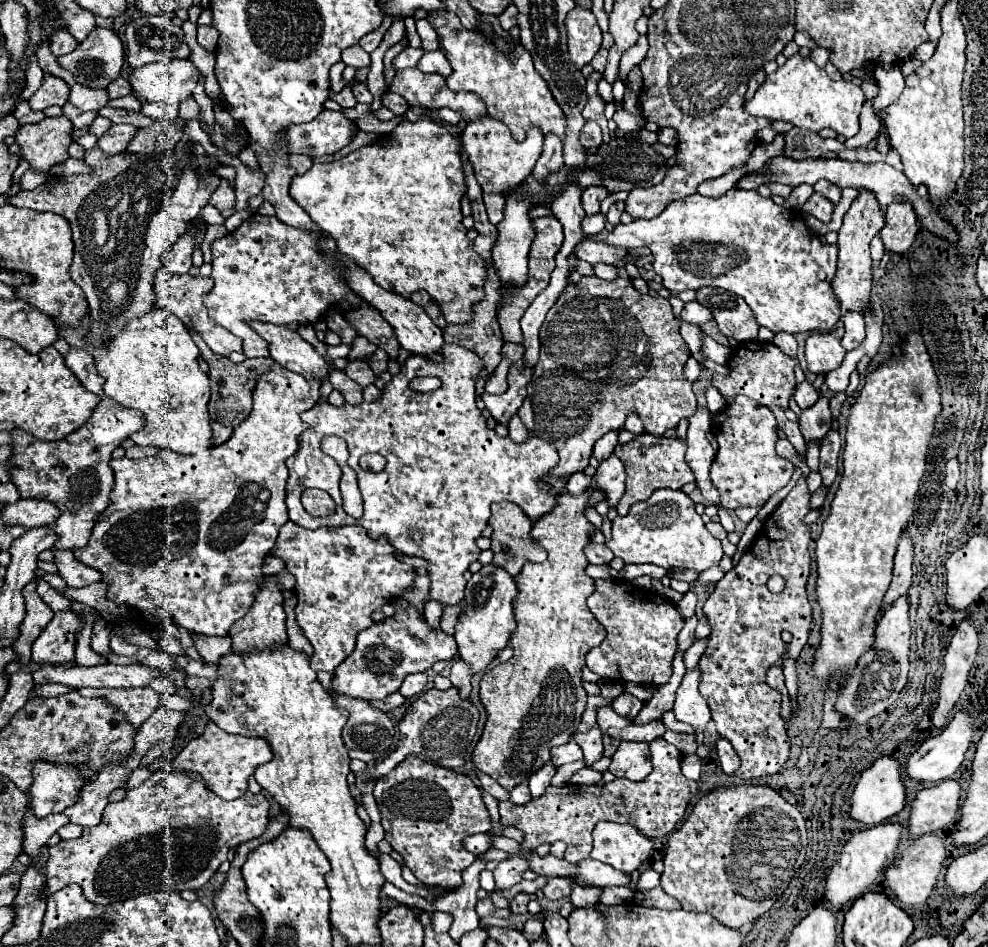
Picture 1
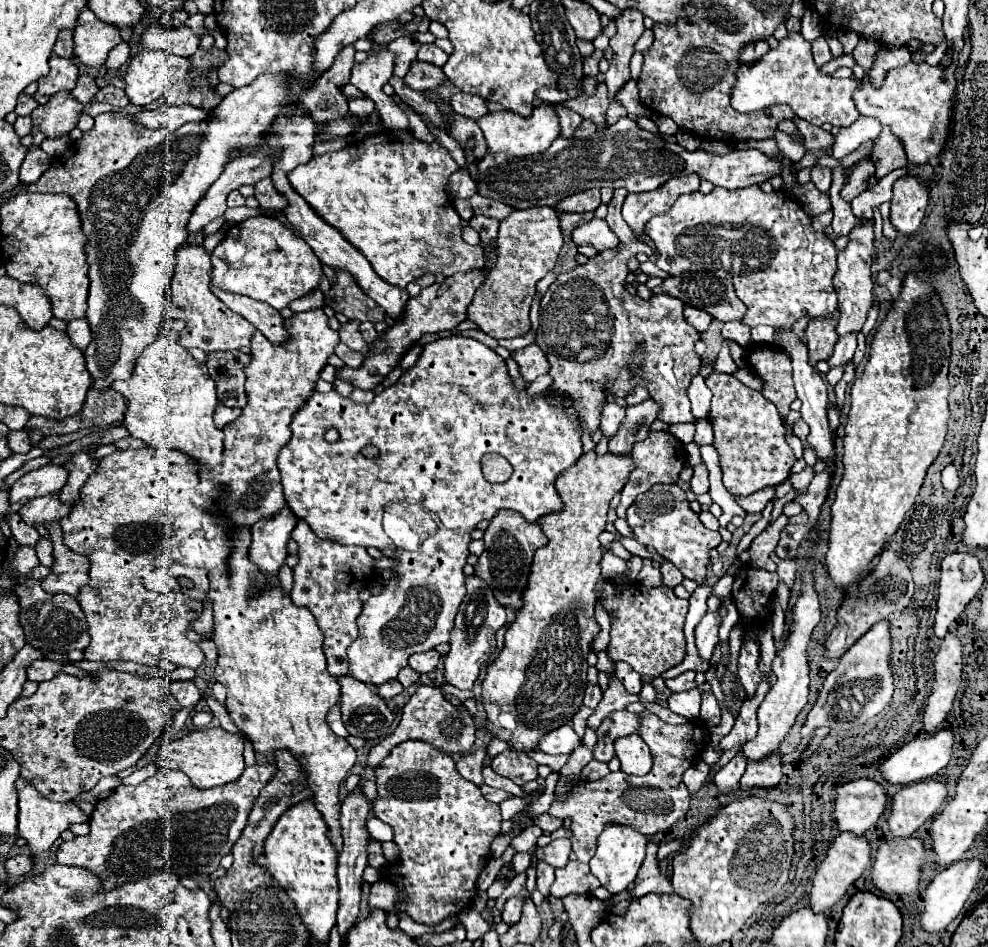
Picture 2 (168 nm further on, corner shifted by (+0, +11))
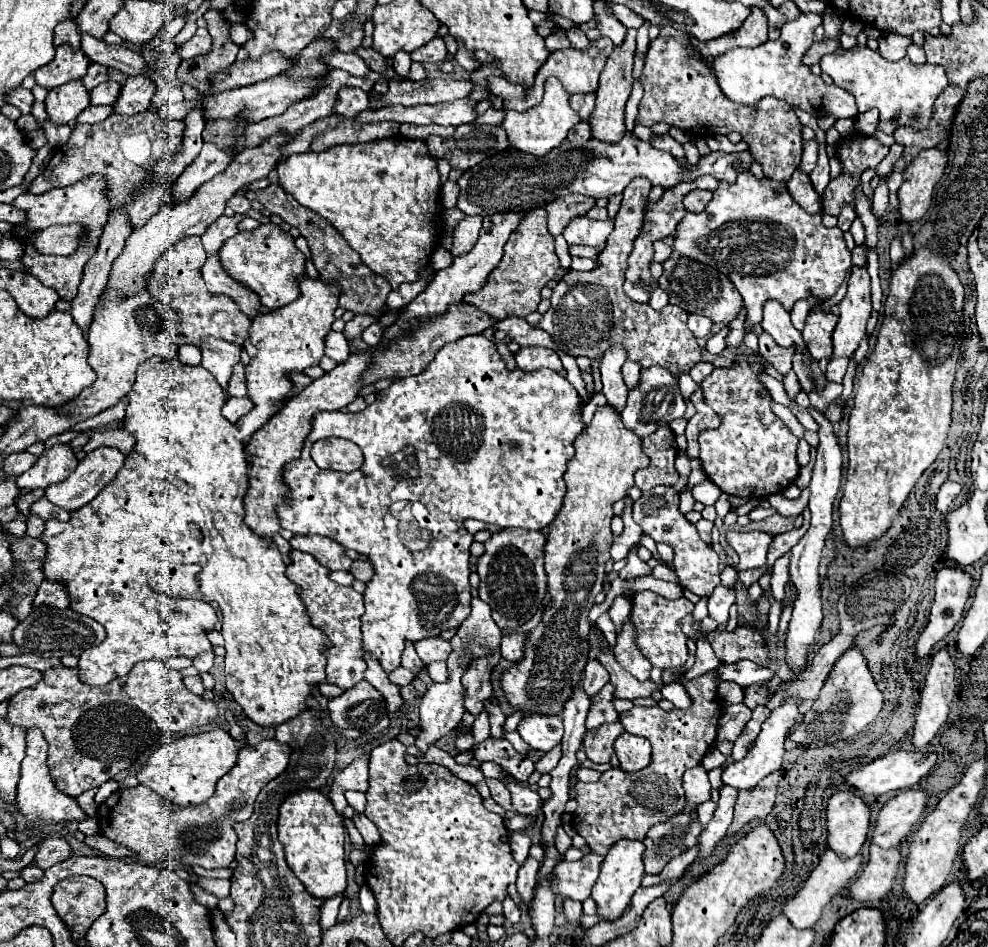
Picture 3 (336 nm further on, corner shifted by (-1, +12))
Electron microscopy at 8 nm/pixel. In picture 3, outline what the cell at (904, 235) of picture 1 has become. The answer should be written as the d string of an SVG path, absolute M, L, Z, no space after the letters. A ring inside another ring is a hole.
M935 147L935 149L921 151L911 161L911 165L905 169L905 173L903 173L905 181L899 189L899 213L901 213L901 219L905 223L915 223L927 213L927 209L931 205L931 199L933 199L933 189L935 189L937 181L941 179L945 167L947 167L947 151L941 151L941 149Z

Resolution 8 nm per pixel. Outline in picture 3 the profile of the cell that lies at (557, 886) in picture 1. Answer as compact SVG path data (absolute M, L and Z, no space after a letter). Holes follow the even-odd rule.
M587 853L579 861L561 861L553 869L551 891L557 897L585 901L591 895L591 889L599 877L599 865L603 857Z

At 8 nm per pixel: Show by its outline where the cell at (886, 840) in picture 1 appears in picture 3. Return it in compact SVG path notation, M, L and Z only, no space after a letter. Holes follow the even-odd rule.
M827 849L827 851L823 853L823 857L821 857L821 863L813 869L813 873L809 875L809 879L805 881L803 889L787 903L783 915L789 917L797 929L813 927L813 925L817 923L817 919L821 917L823 907L825 907L835 895L839 895L845 887L849 887L849 883L857 877L861 863L863 863L863 857L861 857L861 855L855 855L855 857L851 857L851 859L841 859L833 849Z

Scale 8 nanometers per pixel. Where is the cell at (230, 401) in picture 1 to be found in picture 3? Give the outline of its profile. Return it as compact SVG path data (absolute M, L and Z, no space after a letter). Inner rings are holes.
M239 361L235 367L233 367L233 375L229 379L229 385L227 385L227 395L229 397L245 397L247 395L247 381L245 381L245 365Z

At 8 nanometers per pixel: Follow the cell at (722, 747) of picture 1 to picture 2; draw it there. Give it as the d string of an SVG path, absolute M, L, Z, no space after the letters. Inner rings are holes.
M738 752L738 756L734 760L730 760L716 776L714 776L714 784L718 786L718 794L732 794L738 790L738 782L742 778L746 770L746 762L742 752Z

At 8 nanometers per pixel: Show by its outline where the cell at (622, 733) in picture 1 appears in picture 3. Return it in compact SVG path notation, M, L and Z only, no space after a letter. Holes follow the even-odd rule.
M621 721L615 723L605 723L593 731L587 731L583 745L587 751L587 757L593 763L609 763L611 755L613 755L613 743L615 739L623 733L623 725Z

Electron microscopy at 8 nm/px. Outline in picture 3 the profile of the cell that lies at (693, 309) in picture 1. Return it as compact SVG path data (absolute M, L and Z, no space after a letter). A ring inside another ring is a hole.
M643 177L625 187L621 209L615 217L615 229L597 257L597 267L591 271L571 269L565 273L565 277L553 289L551 307L547 313L543 313L539 327L545 329L559 345L559 349L573 359L587 357L591 361L601 361L605 349L621 345L627 351L627 359L639 363L643 369L661 365L669 369L673 377L679 377L683 373L689 373L689 369L701 361L701 349L695 337L707 337L713 323L709 321L709 317L701 315L689 315L687 321L687 313L679 305L671 303L665 305L661 311L655 311L649 305L641 305L623 293L627 257L633 249L633 237L637 237L641 229L641 211L645 207L649 191L651 185Z

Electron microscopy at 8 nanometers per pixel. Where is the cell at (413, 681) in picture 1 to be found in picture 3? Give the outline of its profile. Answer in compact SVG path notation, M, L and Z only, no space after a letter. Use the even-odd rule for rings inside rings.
M431 637L431 639L425 639L425 641L417 641L415 651L425 665L429 665L433 661L447 661L447 655L451 653L449 641L443 641L441 637Z

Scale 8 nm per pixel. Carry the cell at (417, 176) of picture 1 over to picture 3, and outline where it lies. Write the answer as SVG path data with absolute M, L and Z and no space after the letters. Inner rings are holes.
M389 137L389 139L381 139L381 141L373 141L373 143L357 143L357 145L341 145L341 147L333 147L321 153L299 153L297 157L289 157L289 161L283 161L277 167L277 177L279 177L279 185L283 185L287 189L287 193L291 193L303 207L315 211L317 215L321 215L323 219L327 219L341 235L343 239L349 243L351 249L355 249L361 255L361 261L377 275L385 277L389 281L389 285L393 289L397 289L403 283L413 283L419 279L421 269L425 269L429 265L429 257L435 249L435 241L437 241L437 231L443 231L441 225L441 203L439 203L439 171L437 171L437 161L429 155L429 151L425 149L425 143L419 139L403 139L403 137Z

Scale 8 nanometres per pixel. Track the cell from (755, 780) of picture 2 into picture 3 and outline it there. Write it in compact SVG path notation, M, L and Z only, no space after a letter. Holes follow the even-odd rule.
M783 771L769 773L765 779L761 779L757 783L757 787L739 791L739 797L735 803L735 817L733 817L731 829L727 831L729 835L735 835L737 829L743 829L747 823L765 819L769 815L769 811L775 803L777 783L779 783L781 775L783 775Z

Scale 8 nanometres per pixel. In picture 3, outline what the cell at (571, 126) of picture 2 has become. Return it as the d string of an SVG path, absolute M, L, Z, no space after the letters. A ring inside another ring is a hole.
M595 93L593 95L573 95L569 99L569 105L573 111L579 113L581 121L589 121L589 117L593 113L593 105L595 105Z

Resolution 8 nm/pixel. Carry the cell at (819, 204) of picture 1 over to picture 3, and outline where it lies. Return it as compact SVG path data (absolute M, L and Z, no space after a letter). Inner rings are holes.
M795 171L793 177L787 181L787 189L791 193L791 197L807 211L807 213L819 213L821 207L821 195L815 193L809 177L803 171Z

